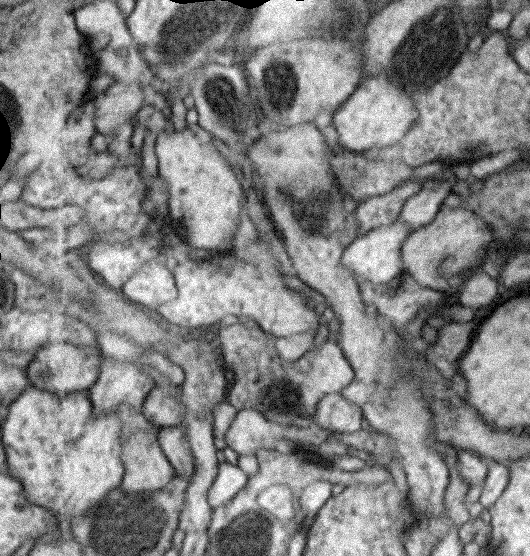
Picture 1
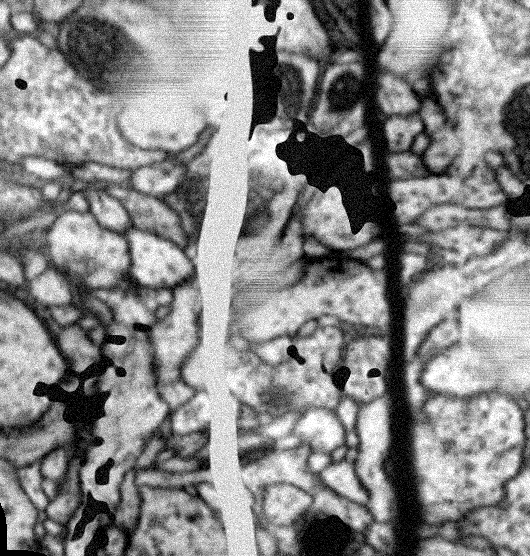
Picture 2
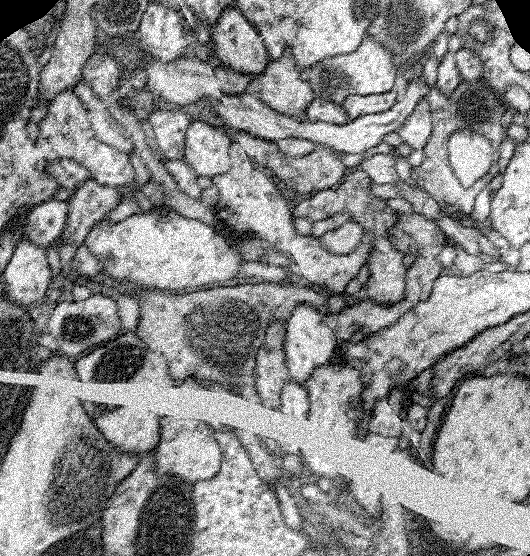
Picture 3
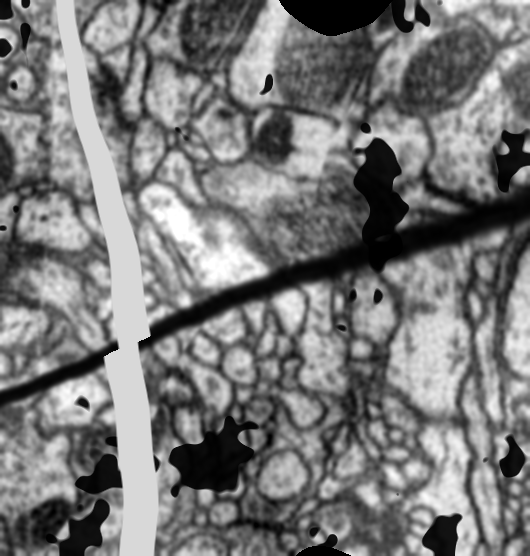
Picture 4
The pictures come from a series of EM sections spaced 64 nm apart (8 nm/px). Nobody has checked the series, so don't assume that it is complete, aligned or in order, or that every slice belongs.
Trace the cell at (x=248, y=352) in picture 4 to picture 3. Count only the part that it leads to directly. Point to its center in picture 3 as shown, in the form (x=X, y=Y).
(x=381, y=168)

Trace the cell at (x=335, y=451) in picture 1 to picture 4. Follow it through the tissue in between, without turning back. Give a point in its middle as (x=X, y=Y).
(x=398, y=414)

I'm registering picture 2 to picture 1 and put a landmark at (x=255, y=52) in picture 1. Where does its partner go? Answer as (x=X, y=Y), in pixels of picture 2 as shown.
(x=308, y=51)

